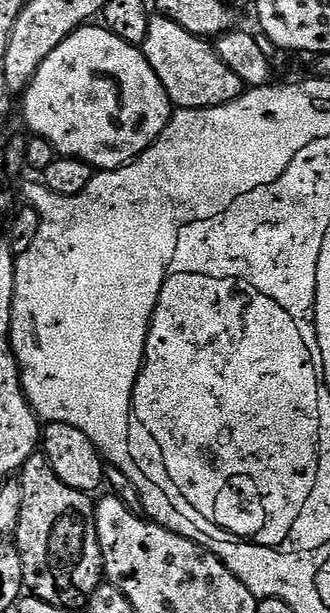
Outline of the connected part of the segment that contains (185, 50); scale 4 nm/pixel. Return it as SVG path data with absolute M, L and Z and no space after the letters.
M150 16L143 52L155 75L159 75L159 83L163 83L167 91L170 106L177 109L219 107L246 92L247 87L239 75L235 75L235 71L231 71L231 67L219 59L216 48L206 38L191 35L170 17Z

